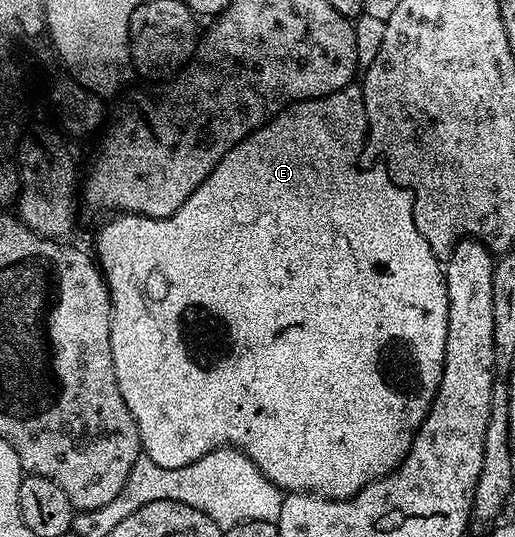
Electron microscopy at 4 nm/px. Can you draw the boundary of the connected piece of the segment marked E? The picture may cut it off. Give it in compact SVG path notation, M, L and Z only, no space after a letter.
M349 86L320 96L317 100L301 100L299 104L291 105L284 109L278 116L273 116L268 123L263 124L256 131L251 132L245 140L232 145L231 150L216 163L214 170L166 218L150 218L149 216L135 216L132 212L113 215L100 228L96 236L95 259L98 261L100 271L104 273L104 280L108 284L108 293L112 303L112 321L110 322L110 350L114 358L114 372L118 382L118 390L138 426L140 435L140 447L143 455L156 461L157 469L171 470L181 468L187 464L193 464L198 458L202 458L213 448L227 446L237 448L245 452L251 460L285 493L303 492L321 497L326 500L349 500L351 496L357 496L370 482L374 482L383 476L389 476L395 468L408 456L412 440L416 437L416 431L424 424L432 404L436 401L436 391L442 382L444 373L444 359L446 358L446 338L448 337L448 287L444 281L444 270L441 257L434 254L430 242L418 234L418 226L414 222L414 210L412 209L412 193L407 188L396 183L392 179L387 167L372 168L369 172L360 172L356 163L360 160L360 151L368 140L368 119L364 109L364 90L360 86Z

